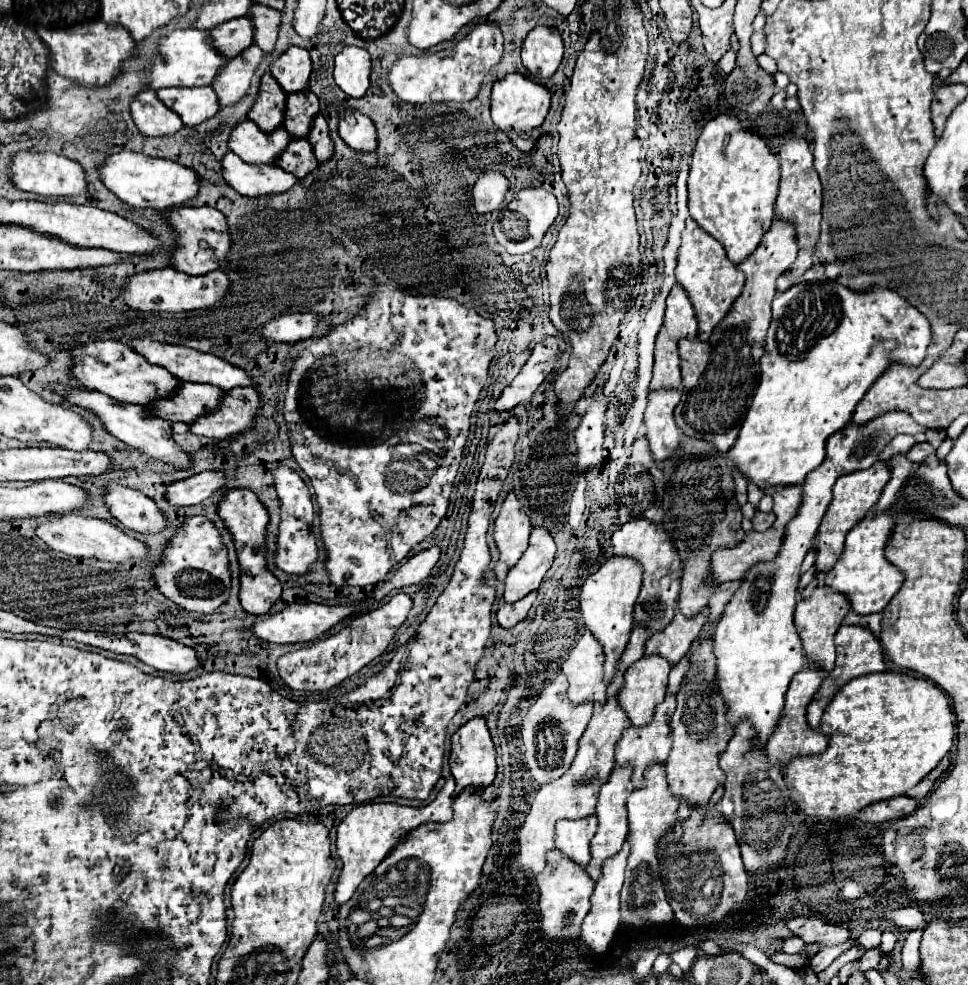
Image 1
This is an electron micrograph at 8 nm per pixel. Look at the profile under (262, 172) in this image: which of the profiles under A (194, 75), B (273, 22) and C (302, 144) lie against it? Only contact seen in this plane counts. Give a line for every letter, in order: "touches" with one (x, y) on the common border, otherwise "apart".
A: apart
B: apart
C: touches (287, 171)

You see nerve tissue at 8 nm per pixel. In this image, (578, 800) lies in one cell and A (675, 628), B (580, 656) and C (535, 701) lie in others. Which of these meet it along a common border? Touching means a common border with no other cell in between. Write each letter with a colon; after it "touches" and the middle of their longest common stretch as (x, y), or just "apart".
A: touches (643, 645)
B: touches (605, 700)
C: touches (557, 778)

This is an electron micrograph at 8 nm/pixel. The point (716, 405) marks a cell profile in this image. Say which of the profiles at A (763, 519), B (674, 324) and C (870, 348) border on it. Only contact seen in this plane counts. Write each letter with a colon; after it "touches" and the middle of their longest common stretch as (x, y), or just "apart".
A: apart
B: touches (680, 359)
C: touches (760, 373)

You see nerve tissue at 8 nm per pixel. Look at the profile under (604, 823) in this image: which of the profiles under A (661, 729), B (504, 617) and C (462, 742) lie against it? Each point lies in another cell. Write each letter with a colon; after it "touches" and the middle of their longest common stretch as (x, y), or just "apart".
A: touches (630, 775)
B: apart
C: apart

